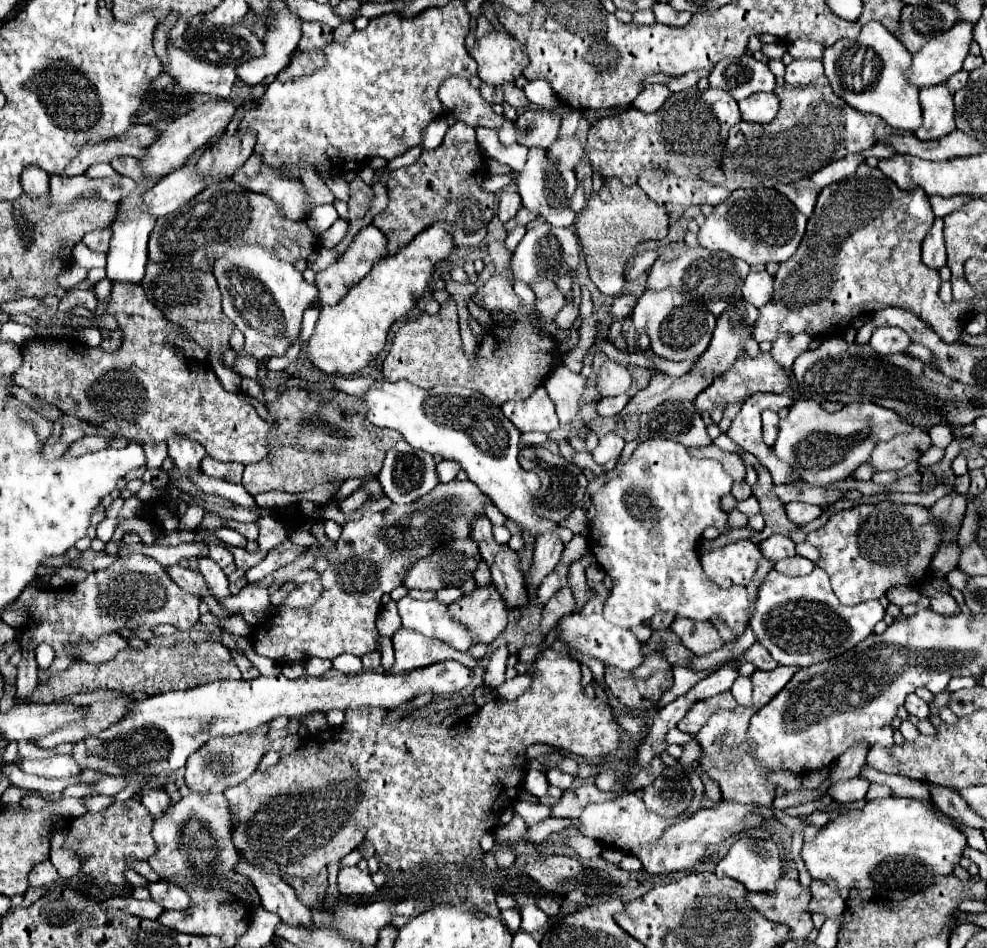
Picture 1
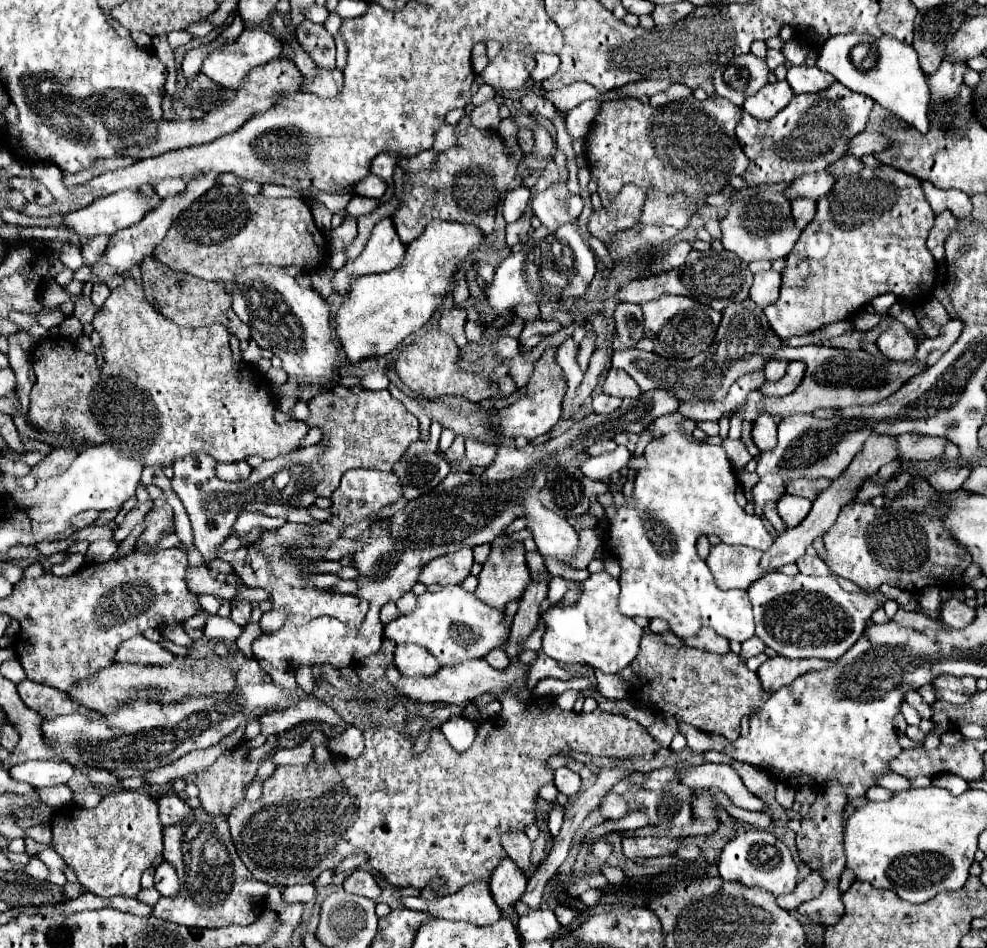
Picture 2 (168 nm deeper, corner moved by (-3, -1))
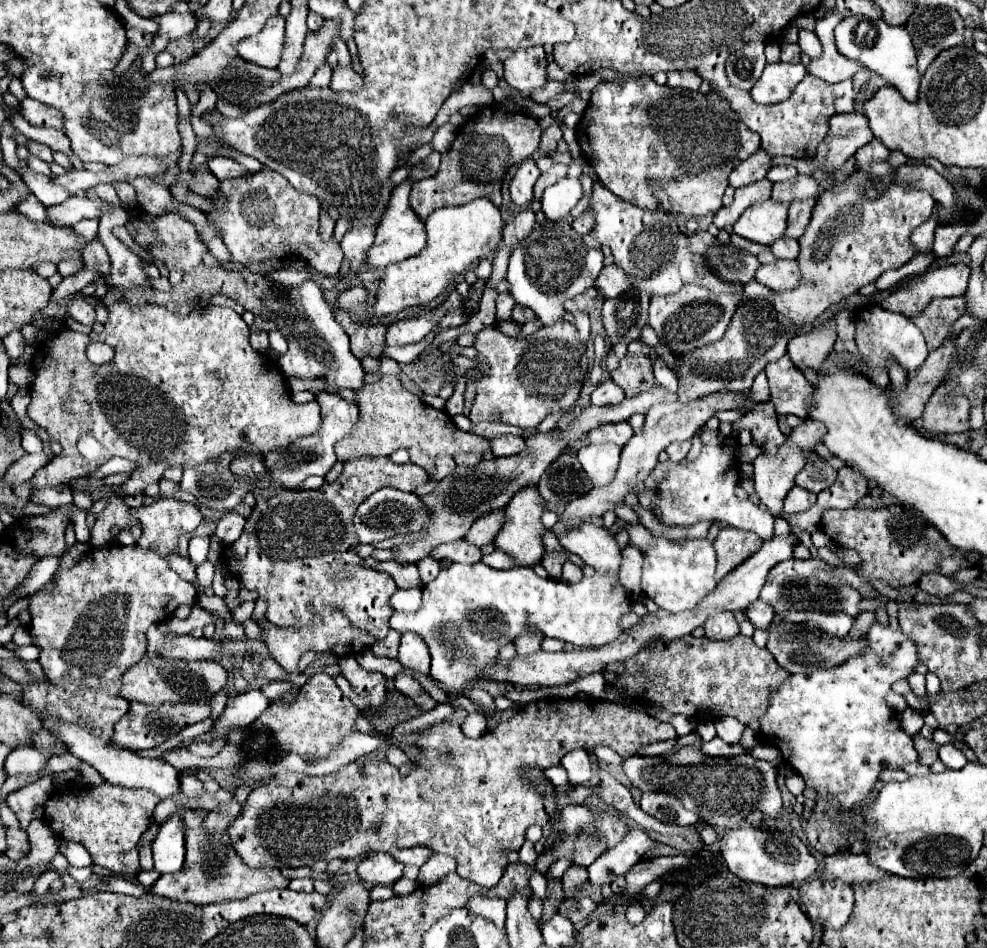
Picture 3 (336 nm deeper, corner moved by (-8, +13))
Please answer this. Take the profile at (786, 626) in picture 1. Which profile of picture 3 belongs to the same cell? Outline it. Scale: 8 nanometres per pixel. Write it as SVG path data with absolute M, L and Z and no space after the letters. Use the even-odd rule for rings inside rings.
M820 558L810 560L784 560L776 564L766 578L764 588L760 590L760 600L774 608L778 620L788 624L810 624L828 636L844 638L852 628L852 622L860 614L862 594L848 586L838 574L836 566L826 564Z

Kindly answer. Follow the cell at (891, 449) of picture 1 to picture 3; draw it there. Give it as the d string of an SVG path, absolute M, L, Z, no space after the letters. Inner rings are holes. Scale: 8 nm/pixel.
M936 388L922 414L922 430L928 436L946 436L968 430L968 400L958 392Z

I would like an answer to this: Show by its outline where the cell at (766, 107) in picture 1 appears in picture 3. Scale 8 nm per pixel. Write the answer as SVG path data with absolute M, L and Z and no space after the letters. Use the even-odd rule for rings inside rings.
M766 64L762 76L752 86L750 94L758 104L776 104L786 100L804 76L806 68L802 64Z

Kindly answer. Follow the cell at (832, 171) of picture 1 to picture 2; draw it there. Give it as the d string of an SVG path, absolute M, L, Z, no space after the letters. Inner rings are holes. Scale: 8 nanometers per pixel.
M821 170L819 174L807 174L803 178L797 178L795 182L791 182L785 188L783 194L785 194L787 200L793 200L793 198L819 200L831 190L833 182L835 182L835 178L827 170Z

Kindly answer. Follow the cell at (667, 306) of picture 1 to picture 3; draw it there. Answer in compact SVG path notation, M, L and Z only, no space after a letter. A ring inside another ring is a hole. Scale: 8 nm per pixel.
M684 284L676 294L650 298L648 326L656 330L660 342L668 346L674 354L692 352L704 344L710 344L722 338L738 302L740 302L740 296L716 294L698 284Z

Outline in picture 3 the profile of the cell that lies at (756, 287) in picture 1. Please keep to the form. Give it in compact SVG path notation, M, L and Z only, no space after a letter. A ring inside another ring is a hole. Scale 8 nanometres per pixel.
M776 260L772 264L762 264L756 272L756 282L776 292L796 288L798 280L800 274L798 274L796 260Z

